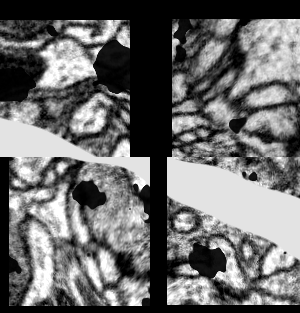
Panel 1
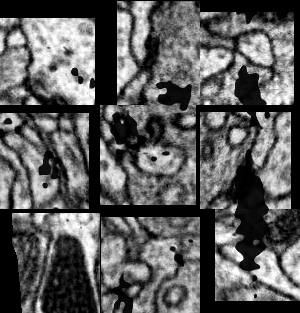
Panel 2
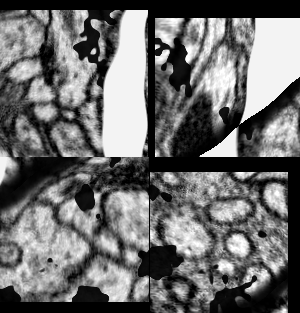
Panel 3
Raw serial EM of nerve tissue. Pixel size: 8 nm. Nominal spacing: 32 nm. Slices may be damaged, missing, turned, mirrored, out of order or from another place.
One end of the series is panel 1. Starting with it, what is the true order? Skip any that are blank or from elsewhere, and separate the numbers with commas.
1, 2, 3

